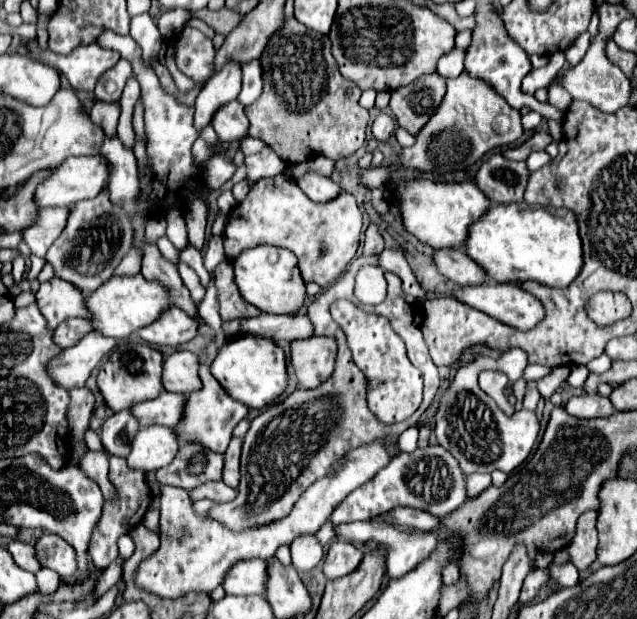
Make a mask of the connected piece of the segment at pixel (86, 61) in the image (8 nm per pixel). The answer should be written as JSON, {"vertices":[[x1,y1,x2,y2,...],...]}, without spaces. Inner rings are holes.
{"vertices":[[30,40,28,52,34,58,44,60,46,64,58,68,68,78,68,82,72,84,74,90,92,90,98,76,120,60,120,54,116,50,102,48,98,42,94,42,90,46,82,46,82,48,74,50,74,54,60,56,50,50,46,50,46,52,40,50,38,42]]}

